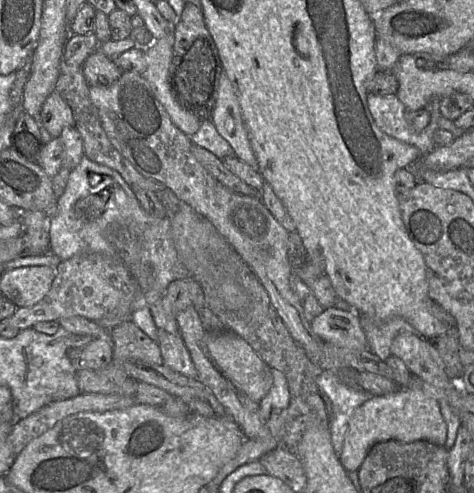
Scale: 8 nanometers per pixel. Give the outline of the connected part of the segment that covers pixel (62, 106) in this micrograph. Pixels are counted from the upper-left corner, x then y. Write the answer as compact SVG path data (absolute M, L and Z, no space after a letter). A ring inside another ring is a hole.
M56 90L43 103L38 121L52 138L60 137L65 127L74 126L72 110Z

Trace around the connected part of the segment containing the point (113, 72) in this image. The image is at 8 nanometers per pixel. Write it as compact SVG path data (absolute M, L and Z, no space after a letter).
M96 49L81 66L89 86L110 86L121 75L122 70L102 51Z

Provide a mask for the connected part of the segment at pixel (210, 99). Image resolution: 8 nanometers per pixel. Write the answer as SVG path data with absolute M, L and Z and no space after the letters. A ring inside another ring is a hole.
M192 3L184 4L181 16L172 24L172 31L175 42L169 69L170 90L178 105L202 123L210 119L218 94L222 72L218 50L207 29L201 8Z

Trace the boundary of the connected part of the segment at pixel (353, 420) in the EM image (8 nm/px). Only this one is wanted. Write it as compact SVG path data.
M391 356L385 363L393 374L393 380L400 387L387 395L372 395L350 415L343 449L338 456L347 473L357 471L371 447L378 442L424 440L445 447L447 426L439 403L416 386L407 386L412 374L400 358Z

